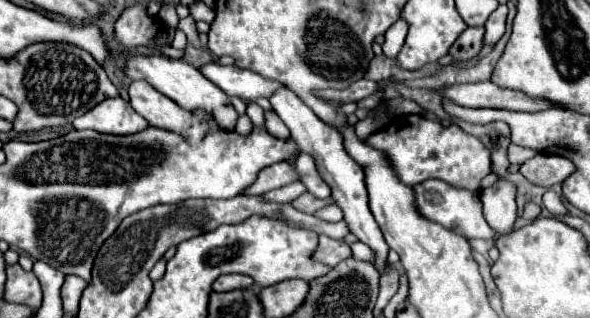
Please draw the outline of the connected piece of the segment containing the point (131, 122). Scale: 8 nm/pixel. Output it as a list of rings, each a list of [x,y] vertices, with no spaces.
[[[121,97],[105,99],[83,117],[73,121],[75,129],[93,129],[109,135],[135,135],[149,127],[149,123],[135,113],[135,109]]]

